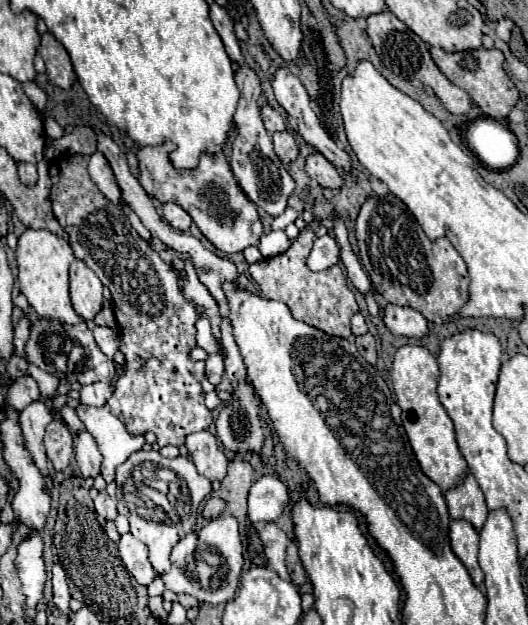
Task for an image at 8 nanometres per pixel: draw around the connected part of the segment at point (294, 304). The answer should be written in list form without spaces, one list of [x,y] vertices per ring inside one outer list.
[[[300,229],[298,237],[290,241],[290,247],[284,253],[252,263],[250,275],[258,283],[262,297],[284,301],[296,319],[306,321],[328,335],[348,339],[352,335],[350,317],[358,311],[358,303],[354,299],[354,293],[346,285],[346,277],[340,265],[332,265],[330,269],[320,273],[314,273],[306,267],[306,257],[314,239],[316,239],[316,233],[312,229]]]

